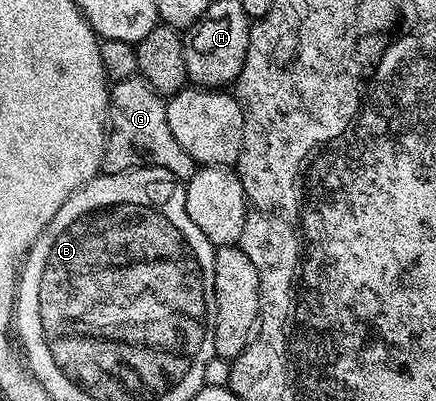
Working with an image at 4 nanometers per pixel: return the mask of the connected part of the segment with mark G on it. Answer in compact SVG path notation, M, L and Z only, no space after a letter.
M139 75L115 81L108 94L108 123L104 141L105 173L129 172L132 168L165 168L174 178L186 182L196 173L198 165L170 134L166 122L166 100L150 87Z

